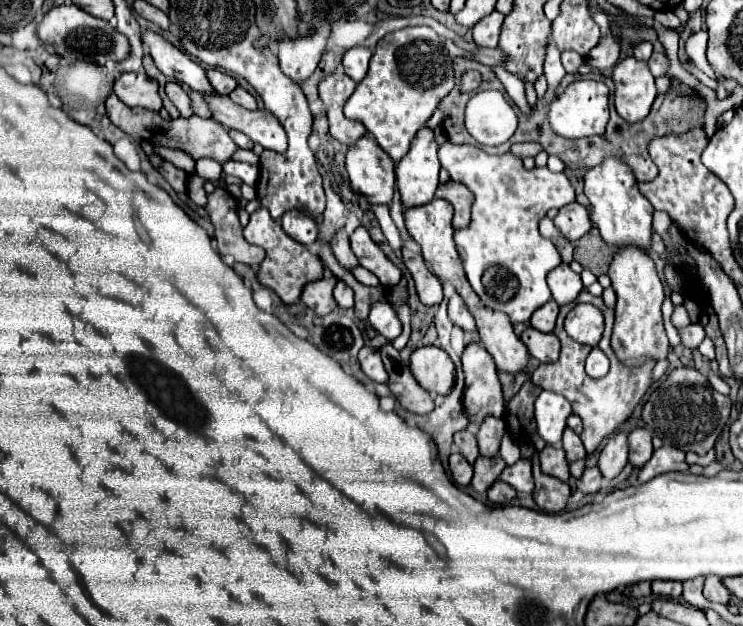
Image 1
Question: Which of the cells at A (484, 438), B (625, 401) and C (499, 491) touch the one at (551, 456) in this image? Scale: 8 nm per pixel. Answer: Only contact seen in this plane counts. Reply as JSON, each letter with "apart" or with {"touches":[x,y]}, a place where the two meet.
{"A":"apart","B":"apart","C":"apart"}

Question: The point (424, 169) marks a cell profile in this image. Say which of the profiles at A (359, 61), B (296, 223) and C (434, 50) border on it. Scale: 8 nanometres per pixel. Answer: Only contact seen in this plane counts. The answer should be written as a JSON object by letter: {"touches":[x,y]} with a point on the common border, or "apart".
{"A":"apart","B":"apart","C":{"touches":[410,144]}}

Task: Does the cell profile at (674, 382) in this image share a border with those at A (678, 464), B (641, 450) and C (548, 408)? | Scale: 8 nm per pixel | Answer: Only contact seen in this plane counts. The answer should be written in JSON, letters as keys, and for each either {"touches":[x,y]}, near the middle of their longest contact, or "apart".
{"A":{"touches":[676,447]},"B":{"touches":[648,428]},"C":"apart"}

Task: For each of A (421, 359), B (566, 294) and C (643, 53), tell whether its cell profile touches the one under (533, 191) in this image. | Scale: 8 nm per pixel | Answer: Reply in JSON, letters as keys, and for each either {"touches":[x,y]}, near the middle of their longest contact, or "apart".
{"A":"apart","B":{"touches":[546,280]},"C":"apart"}

